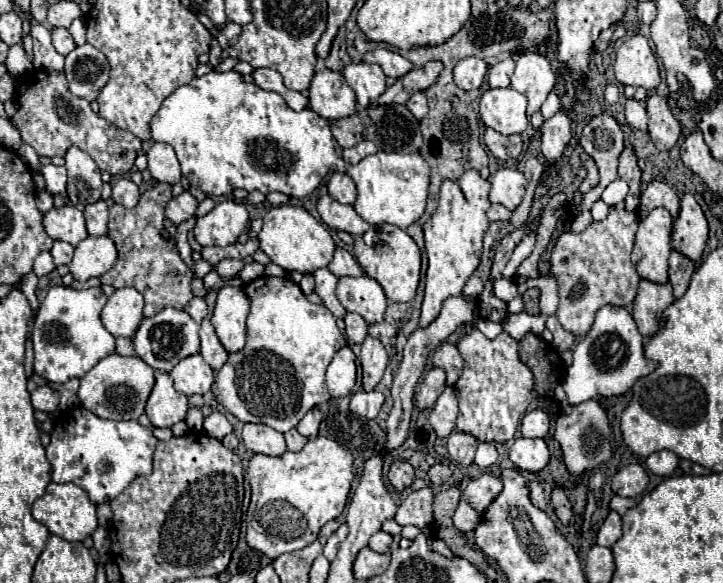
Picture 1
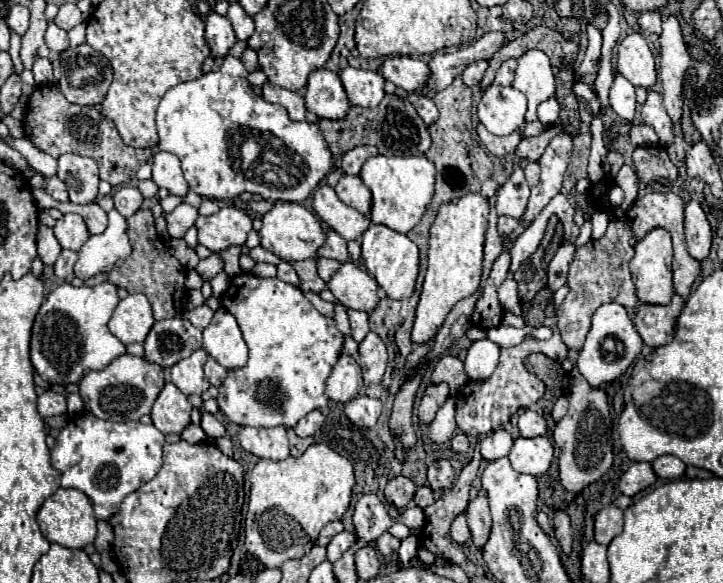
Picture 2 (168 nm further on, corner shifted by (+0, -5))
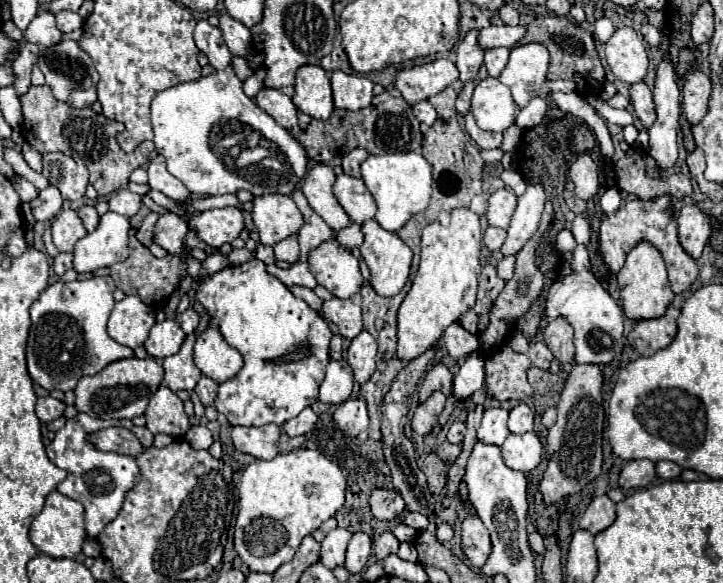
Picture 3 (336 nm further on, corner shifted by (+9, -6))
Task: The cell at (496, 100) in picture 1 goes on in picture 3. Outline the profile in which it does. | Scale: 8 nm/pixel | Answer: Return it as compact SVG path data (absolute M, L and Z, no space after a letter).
M483 79L471 99L471 113L477 125L485 131L505 131L515 123L517 105L511 97L511 89L499 79Z

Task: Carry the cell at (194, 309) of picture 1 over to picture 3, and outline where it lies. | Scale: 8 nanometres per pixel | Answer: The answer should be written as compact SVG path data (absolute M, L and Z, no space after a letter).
M187 309L187 311L183 311L181 315L179 315L179 323L181 323L181 329L187 333L187 335L191 335L195 329L197 329L197 325L199 325L199 315L195 313L195 309Z

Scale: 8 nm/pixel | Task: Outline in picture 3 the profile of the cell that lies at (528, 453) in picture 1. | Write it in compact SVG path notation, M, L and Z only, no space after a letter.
M511 433L501 445L501 451L507 467L521 473L529 473L541 463L543 445L535 433L523 433L523 435Z

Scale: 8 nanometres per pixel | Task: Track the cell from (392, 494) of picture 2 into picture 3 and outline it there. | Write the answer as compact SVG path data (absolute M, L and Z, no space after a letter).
M375 489L369 499L371 513L381 521L391 521L405 511L403 497L395 489Z

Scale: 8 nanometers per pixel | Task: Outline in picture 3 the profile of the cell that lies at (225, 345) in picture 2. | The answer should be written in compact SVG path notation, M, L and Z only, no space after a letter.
M207 327L195 341L195 365L203 375L223 383L243 367L243 357L223 339L217 327Z

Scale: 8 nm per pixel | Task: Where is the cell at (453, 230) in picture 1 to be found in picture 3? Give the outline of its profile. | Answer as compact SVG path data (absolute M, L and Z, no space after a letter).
M451 211L451 223L447 227L443 227L439 221L433 221L423 229L420 246L421 254L417 275L415 275L413 285L411 285L409 293L405 295L405 299L399 307L399 315L397 315L397 323L399 323L397 325L397 337L399 337L397 357L407 359L407 361L419 357L429 347L433 347L443 337L445 327L455 323L467 309L471 309L475 305L475 293L477 293L478 279L481 275L481 263L479 263L481 225L479 225L479 215L477 217L463 217L461 211L459 211L459 215L453 215L453 211Z

